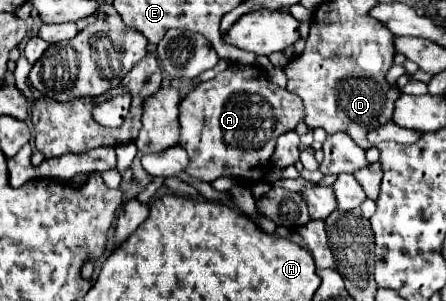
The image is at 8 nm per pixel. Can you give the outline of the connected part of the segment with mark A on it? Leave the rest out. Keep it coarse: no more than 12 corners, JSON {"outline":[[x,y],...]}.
{"outline":[[241,63],[181,101],[187,173],[261,181],[295,93]]}

